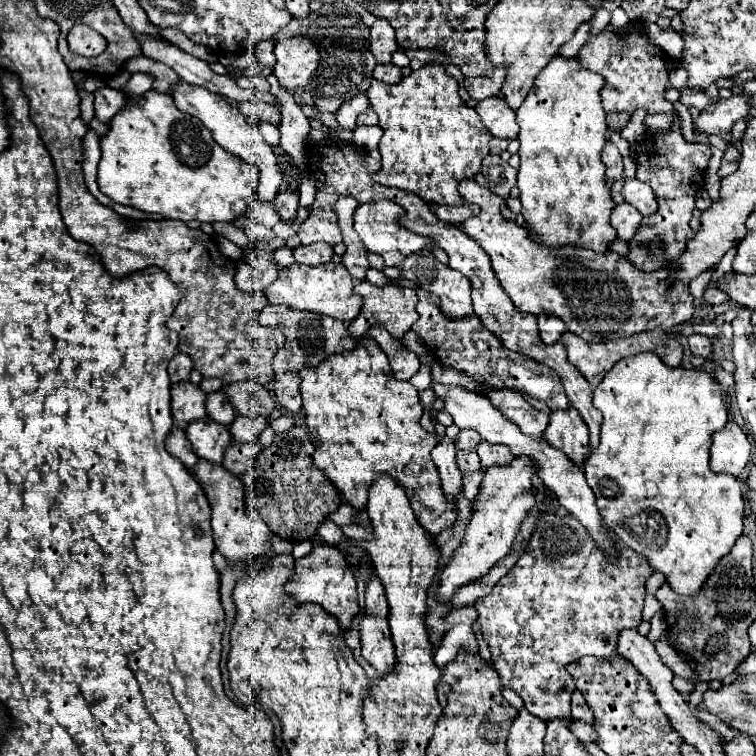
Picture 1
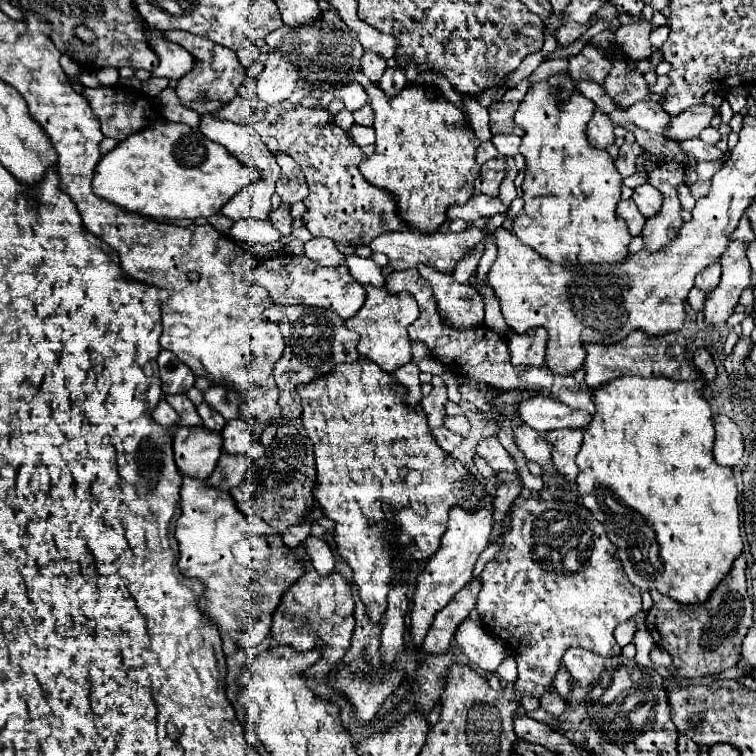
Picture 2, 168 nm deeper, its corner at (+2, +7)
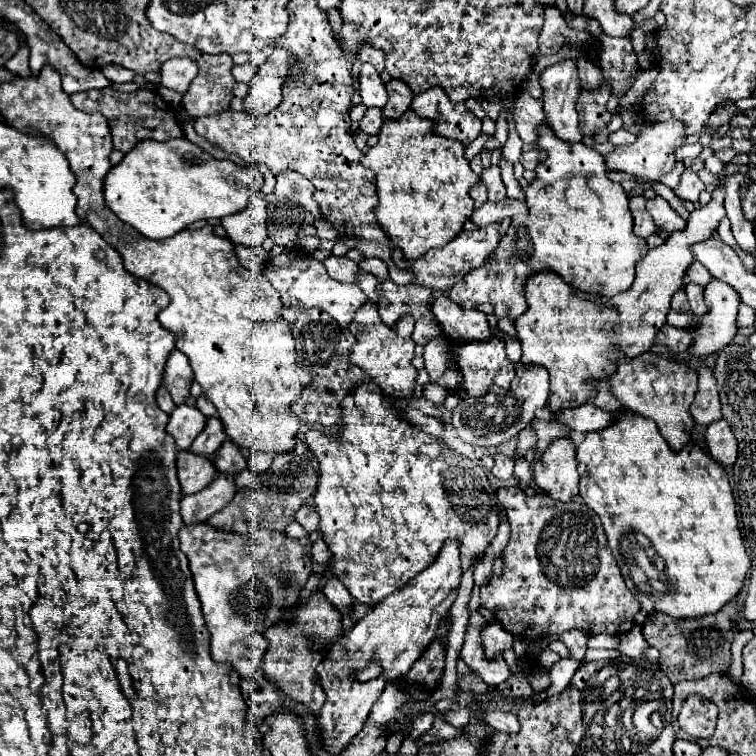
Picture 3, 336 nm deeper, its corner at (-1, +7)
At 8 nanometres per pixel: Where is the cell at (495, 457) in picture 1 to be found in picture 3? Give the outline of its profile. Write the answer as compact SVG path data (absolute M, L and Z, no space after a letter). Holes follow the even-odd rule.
M494 454L494 468L492 474L498 480L510 480L514 476L514 460L504 454Z

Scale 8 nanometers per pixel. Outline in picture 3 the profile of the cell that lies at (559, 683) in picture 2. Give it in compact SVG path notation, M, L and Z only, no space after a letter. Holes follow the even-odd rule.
M568 630L566 634L560 636L560 640L568 646L568 650L572 652L572 658L582 658L584 656L588 636L582 630Z

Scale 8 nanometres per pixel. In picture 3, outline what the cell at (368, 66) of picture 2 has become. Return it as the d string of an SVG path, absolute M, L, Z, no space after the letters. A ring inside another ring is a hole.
M362 64L362 76L360 76L360 96L362 104L366 108L384 108L388 102L386 88L372 64Z

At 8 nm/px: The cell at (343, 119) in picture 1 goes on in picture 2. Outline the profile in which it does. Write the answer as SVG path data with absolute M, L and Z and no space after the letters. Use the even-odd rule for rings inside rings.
M351 82L351 84L345 84L341 88L335 90L335 98L343 102L343 106L349 110L349 112L355 112L359 110L363 104L367 104L367 92L357 84L357 82Z

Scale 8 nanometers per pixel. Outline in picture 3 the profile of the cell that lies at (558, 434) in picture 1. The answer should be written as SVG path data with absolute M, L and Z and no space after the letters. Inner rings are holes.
M570 438L554 440L534 468L536 486L556 502L570 502L578 494L578 478L576 446Z

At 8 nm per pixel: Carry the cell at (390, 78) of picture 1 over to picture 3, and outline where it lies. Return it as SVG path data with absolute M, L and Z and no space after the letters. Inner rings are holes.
M390 80L386 84L386 90L388 90L388 104L382 110L382 118L396 120L410 108L414 94L404 82L398 82L398 80Z

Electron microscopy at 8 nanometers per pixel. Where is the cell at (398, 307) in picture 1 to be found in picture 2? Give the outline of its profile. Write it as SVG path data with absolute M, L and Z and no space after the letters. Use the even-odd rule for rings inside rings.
M371 284L365 286L365 292L367 292L367 300L363 308L353 318L349 318L345 326L361 336L357 344L361 356L371 358L387 372L395 372L399 366L411 362L411 340L407 334L407 326L419 318L417 300L409 292L391 294L387 288L375 288Z

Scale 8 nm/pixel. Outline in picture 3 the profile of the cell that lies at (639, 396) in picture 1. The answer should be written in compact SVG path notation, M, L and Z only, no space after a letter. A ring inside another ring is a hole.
M618 414L618 422L614 422L614 426L610 426L610 430L586 434L584 442L576 448L576 460L578 460L578 472L580 472L580 496L600 516L604 532L608 536L608 544L612 548L612 554L618 560L622 578L624 578L628 590L638 598L638 602L640 602L640 606L642 606L642 610L646 614L664 612L664 614L668 614L672 618L698 618L698 616L706 616L706 614L714 614L714 612L722 610L742 590L746 574L750 570L750 558L746 554L744 540L742 540L742 534L740 534L738 516L736 516L736 502L734 502L734 496L732 496L728 474L704 450L700 450L696 444L692 444L692 446L682 448L678 454L674 454L670 450L670 446L666 444L666 440L662 438L662 434L658 434L658 428L656 428L654 422L650 422L648 418L638 418L636 414ZM638 534L648 538L648 548L654 550L656 560L662 562L662 568L654 566L652 560L648 560L648 554L646 554L648 548L640 546L642 542L636 540Z

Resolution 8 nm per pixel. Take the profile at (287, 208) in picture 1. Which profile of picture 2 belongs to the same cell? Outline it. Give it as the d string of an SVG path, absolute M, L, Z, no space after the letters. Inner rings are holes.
M281 202L281 206L275 210L275 212L271 212L269 214L269 220L273 222L273 226L283 234L283 236L289 236L291 234L291 224L293 224L293 218L291 218L291 206L289 204L283 204Z

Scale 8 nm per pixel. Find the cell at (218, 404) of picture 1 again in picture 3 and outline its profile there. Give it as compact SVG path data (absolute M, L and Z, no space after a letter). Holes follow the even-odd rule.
M208 418L206 428L194 440L194 444L190 446L190 452L192 454L198 454L198 456L210 458L212 454L216 454L216 450L222 446L224 440L226 440L226 434L224 434L222 424L218 422L218 418Z

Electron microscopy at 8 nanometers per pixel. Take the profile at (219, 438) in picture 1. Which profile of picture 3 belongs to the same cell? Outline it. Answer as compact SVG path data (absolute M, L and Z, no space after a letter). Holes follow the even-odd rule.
M186 450L178 452L176 466L178 466L178 480L180 480L182 496L200 492L216 476L214 466L210 466L208 458L198 458L196 454L190 454Z

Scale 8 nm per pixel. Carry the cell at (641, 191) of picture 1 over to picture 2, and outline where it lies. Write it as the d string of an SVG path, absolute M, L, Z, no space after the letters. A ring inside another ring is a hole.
M651 184L637 186L637 188L633 190L633 196L631 196L631 198L633 198L633 202L635 202L637 208L639 208L639 212L641 212L645 218L657 214L657 212L659 212L659 206L661 206L661 200L663 200L663 196L659 194L659 190L655 190Z

